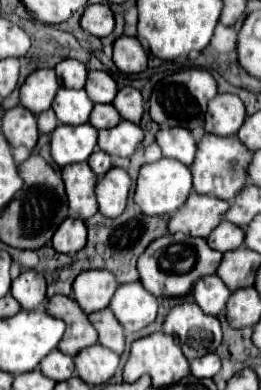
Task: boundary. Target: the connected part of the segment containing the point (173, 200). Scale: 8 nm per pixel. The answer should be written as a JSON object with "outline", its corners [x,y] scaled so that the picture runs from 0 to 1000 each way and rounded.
{"outline":[[[621,405],[536,431],[513,518],[552,549],[667,549],[736,487],[736,446],[720,426],[659,405]]]}

